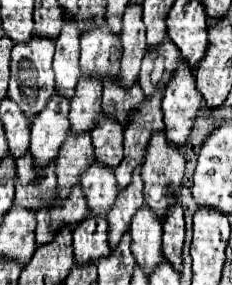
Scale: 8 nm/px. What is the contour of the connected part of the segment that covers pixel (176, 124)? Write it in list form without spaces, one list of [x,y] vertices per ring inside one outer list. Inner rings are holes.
[[[180,62],[172,82],[164,88],[164,100],[162,100],[166,138],[172,146],[176,148],[186,146],[200,106],[202,106],[202,96],[196,90],[194,72],[188,64]]]

